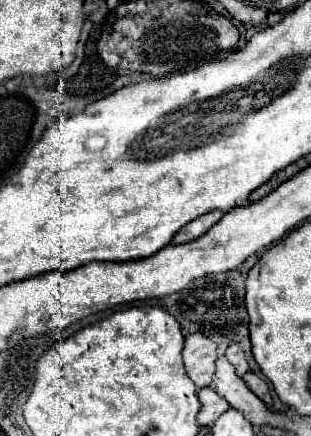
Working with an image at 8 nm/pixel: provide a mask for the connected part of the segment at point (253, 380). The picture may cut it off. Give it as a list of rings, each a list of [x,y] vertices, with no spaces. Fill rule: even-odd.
[[[248,371],[244,377],[242,377],[244,381],[246,381],[246,385],[268,405],[268,407],[272,407],[272,397],[270,397],[270,389],[268,389],[268,383],[264,381],[264,379],[260,379],[254,371]]]

